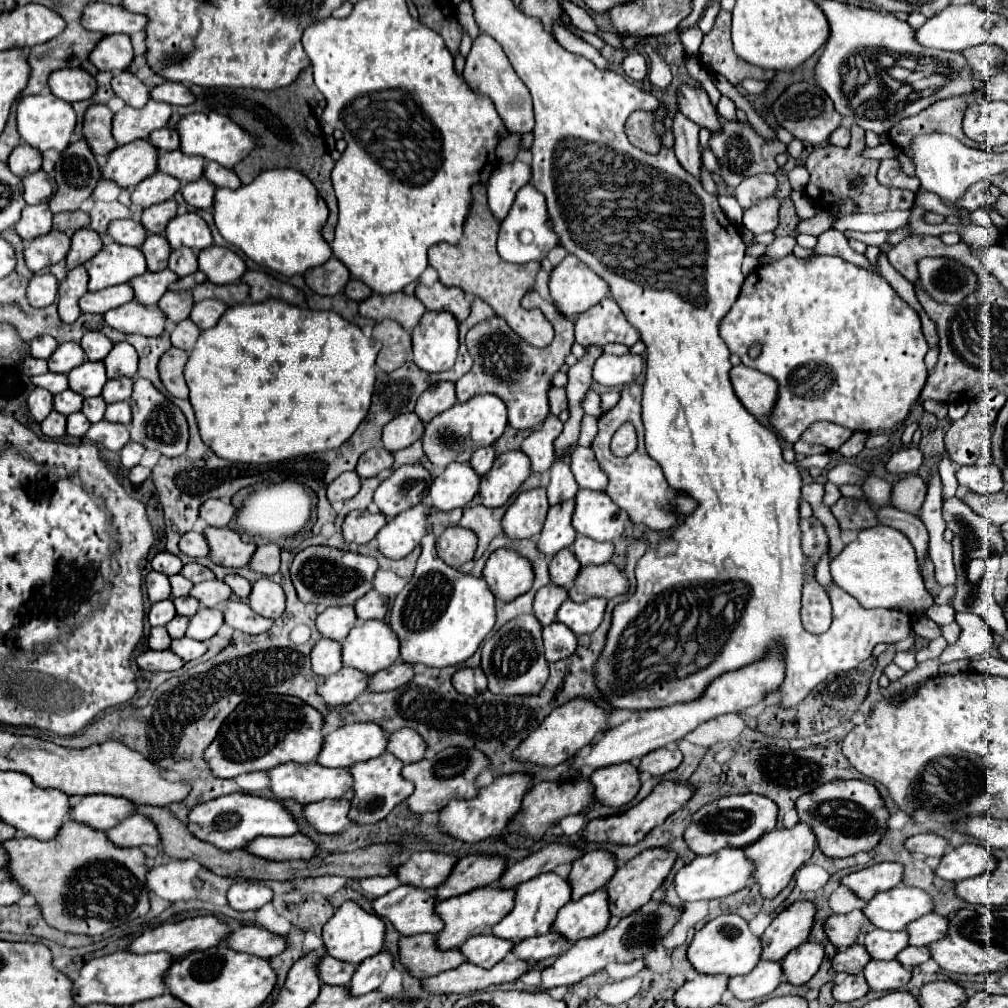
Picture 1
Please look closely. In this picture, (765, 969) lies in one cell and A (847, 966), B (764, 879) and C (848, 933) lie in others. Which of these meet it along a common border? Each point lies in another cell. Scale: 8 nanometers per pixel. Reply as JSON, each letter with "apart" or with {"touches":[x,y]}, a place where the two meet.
{"A":"apart","B":"apart","C":"apart"}

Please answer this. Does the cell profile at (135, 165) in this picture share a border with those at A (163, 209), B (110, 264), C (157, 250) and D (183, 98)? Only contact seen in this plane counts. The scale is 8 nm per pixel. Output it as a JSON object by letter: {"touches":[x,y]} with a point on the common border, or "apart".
{"A":"apart","B":"apart","C":"apart","D":"apart"}

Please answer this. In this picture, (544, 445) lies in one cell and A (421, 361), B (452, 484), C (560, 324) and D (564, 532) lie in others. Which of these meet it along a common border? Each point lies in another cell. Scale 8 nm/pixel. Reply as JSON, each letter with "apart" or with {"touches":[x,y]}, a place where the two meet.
{"A":"apart","B":"apart","C":{"touches":[542,422]},"D":"apart"}

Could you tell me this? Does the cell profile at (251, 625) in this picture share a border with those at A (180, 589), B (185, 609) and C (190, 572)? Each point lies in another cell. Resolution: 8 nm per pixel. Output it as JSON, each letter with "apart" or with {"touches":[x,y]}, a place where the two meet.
{"A":"apart","B":"apart","C":"apart"}

